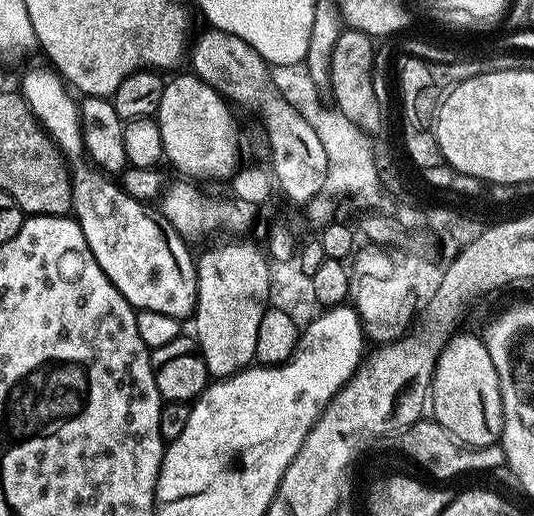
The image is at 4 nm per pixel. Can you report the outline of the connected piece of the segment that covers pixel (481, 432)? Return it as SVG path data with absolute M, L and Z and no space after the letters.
M456 334L447 337L438 351L434 375L430 381L429 413L433 421L452 432L457 442L463 442L466 446L495 445L501 439L504 424L496 368L481 337Z

